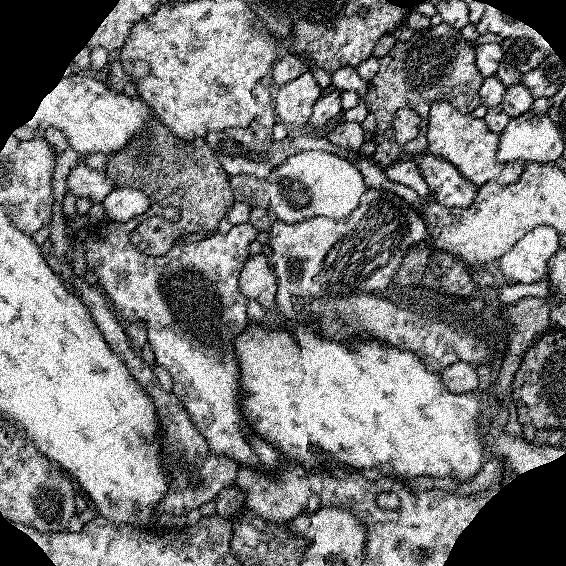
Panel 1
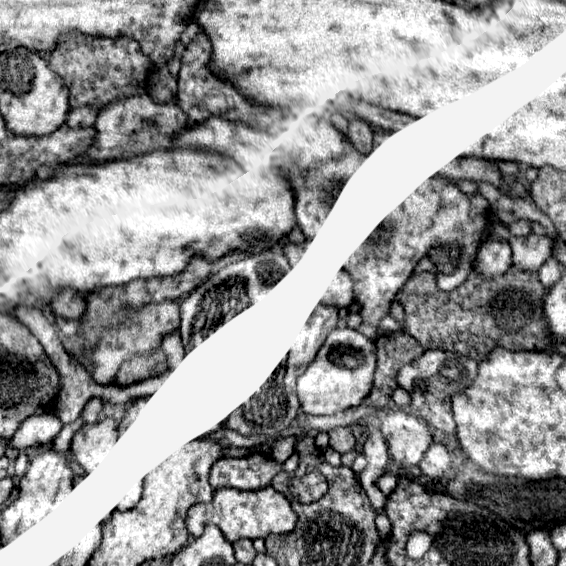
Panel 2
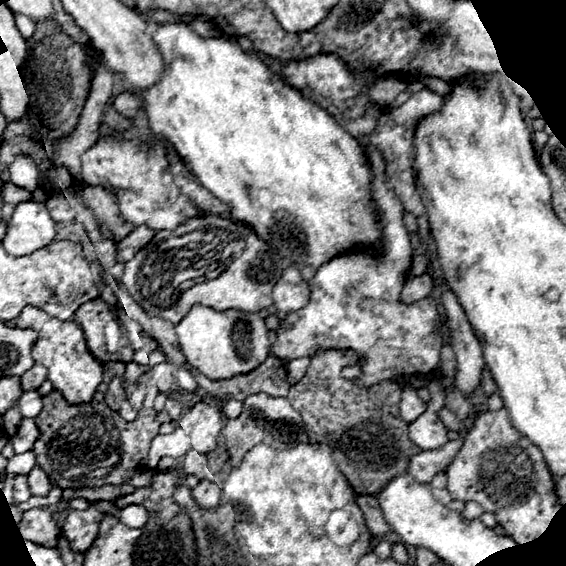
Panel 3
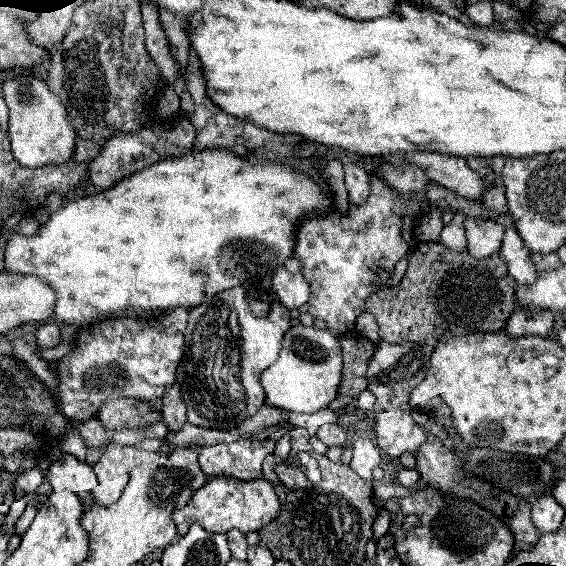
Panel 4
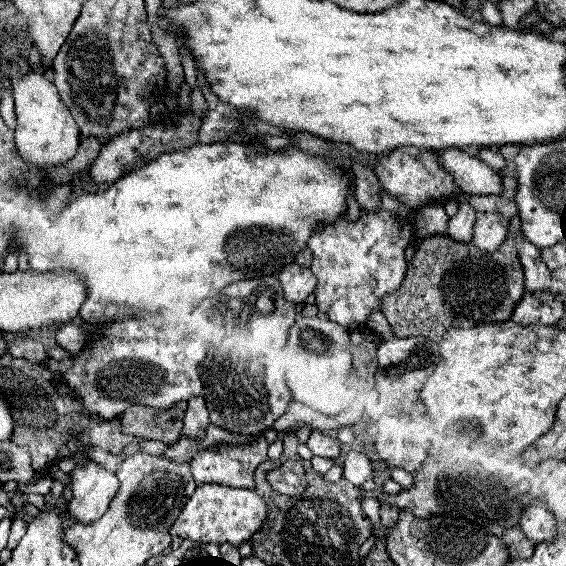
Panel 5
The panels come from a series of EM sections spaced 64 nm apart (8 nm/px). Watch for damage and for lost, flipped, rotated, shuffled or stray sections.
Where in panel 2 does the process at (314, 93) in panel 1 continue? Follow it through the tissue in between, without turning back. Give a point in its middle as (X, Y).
(407, 437)

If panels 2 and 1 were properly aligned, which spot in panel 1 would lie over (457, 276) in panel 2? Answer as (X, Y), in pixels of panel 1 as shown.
(161, 213)

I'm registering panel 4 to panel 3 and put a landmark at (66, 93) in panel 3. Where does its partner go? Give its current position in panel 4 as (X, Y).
(10, 379)

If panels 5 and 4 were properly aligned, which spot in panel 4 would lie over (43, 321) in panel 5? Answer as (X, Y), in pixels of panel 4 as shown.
(20, 321)

